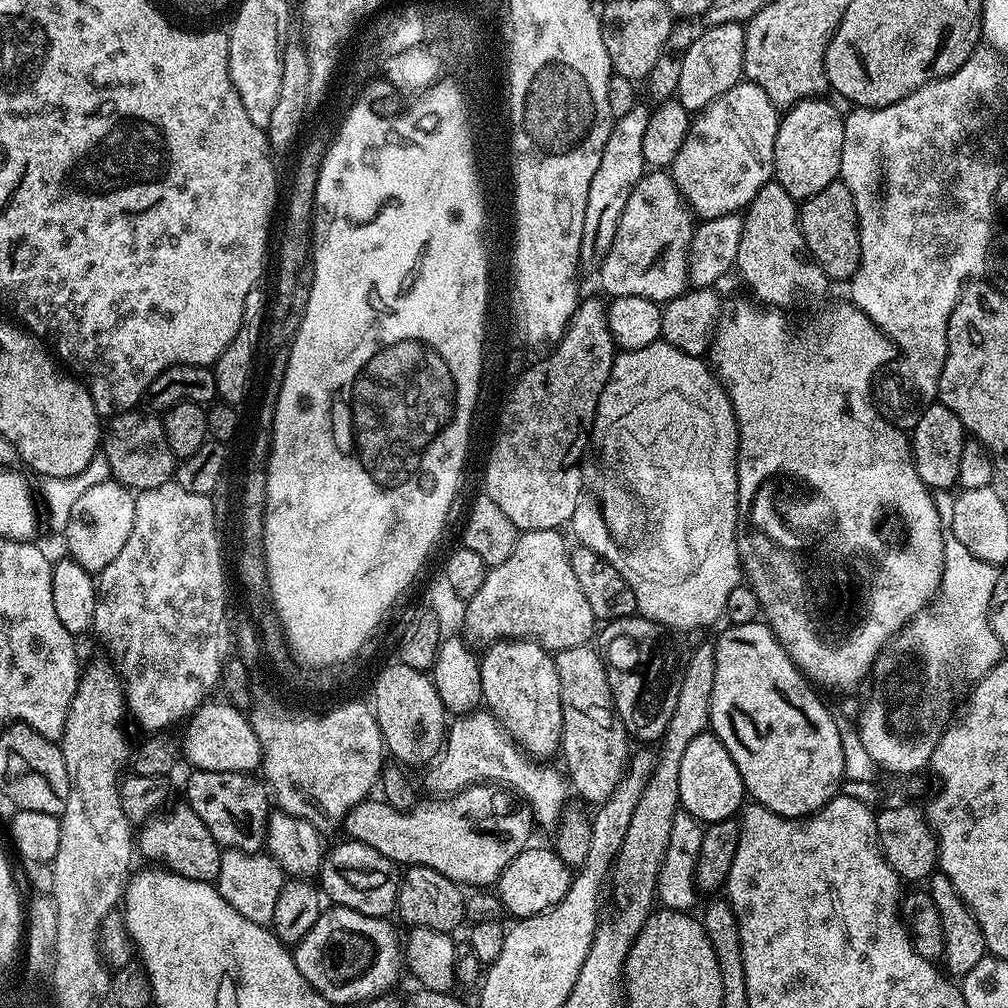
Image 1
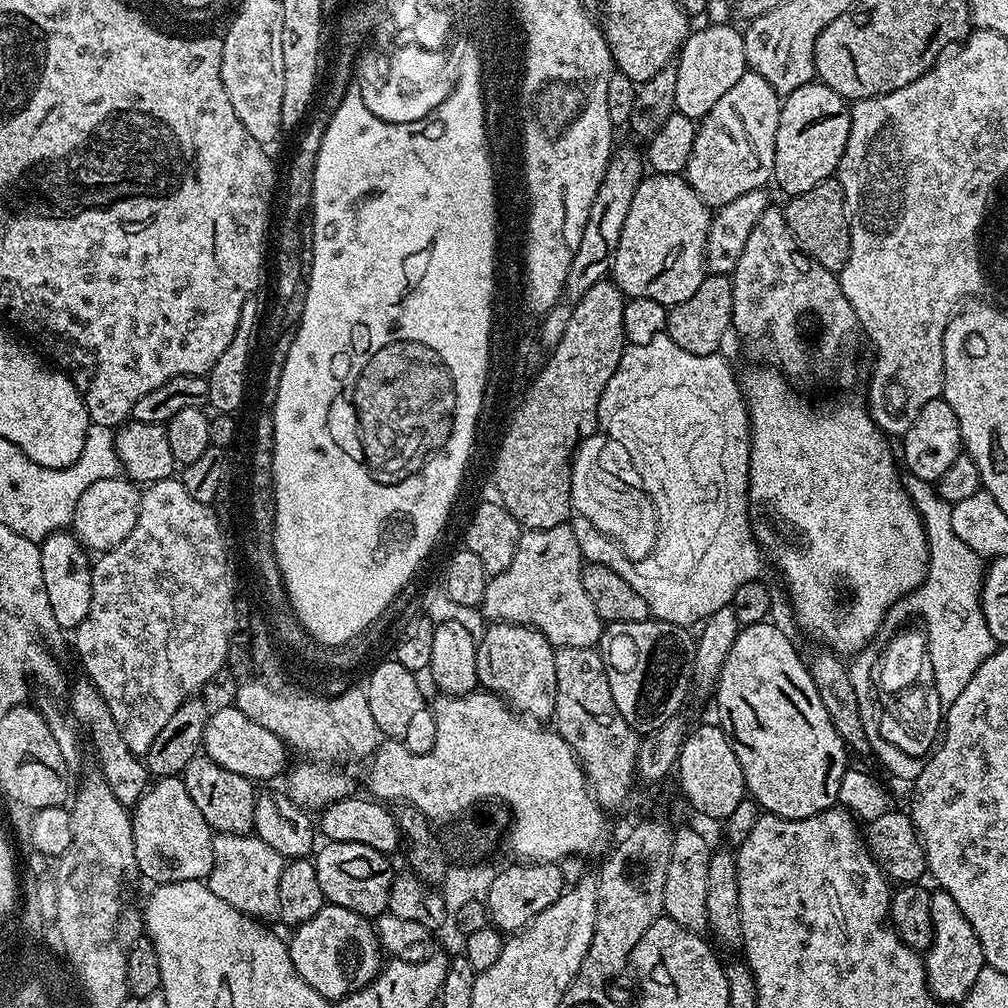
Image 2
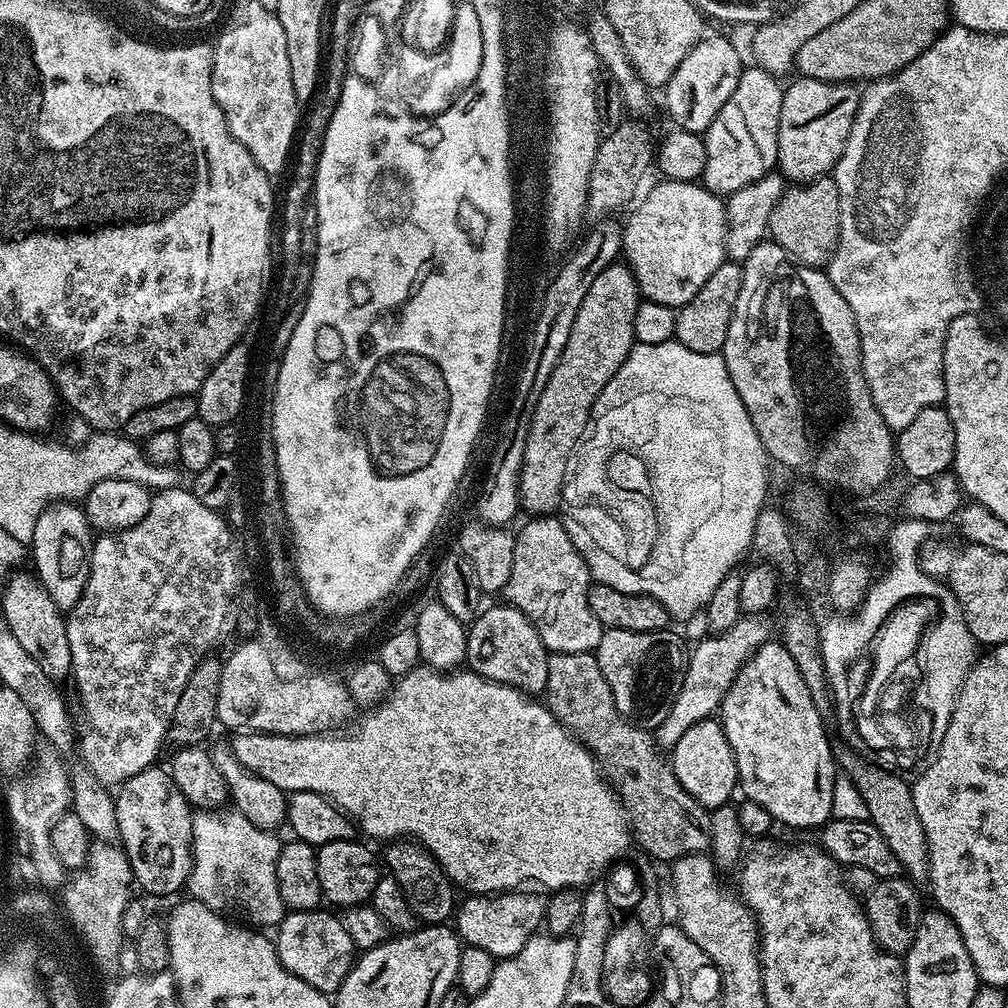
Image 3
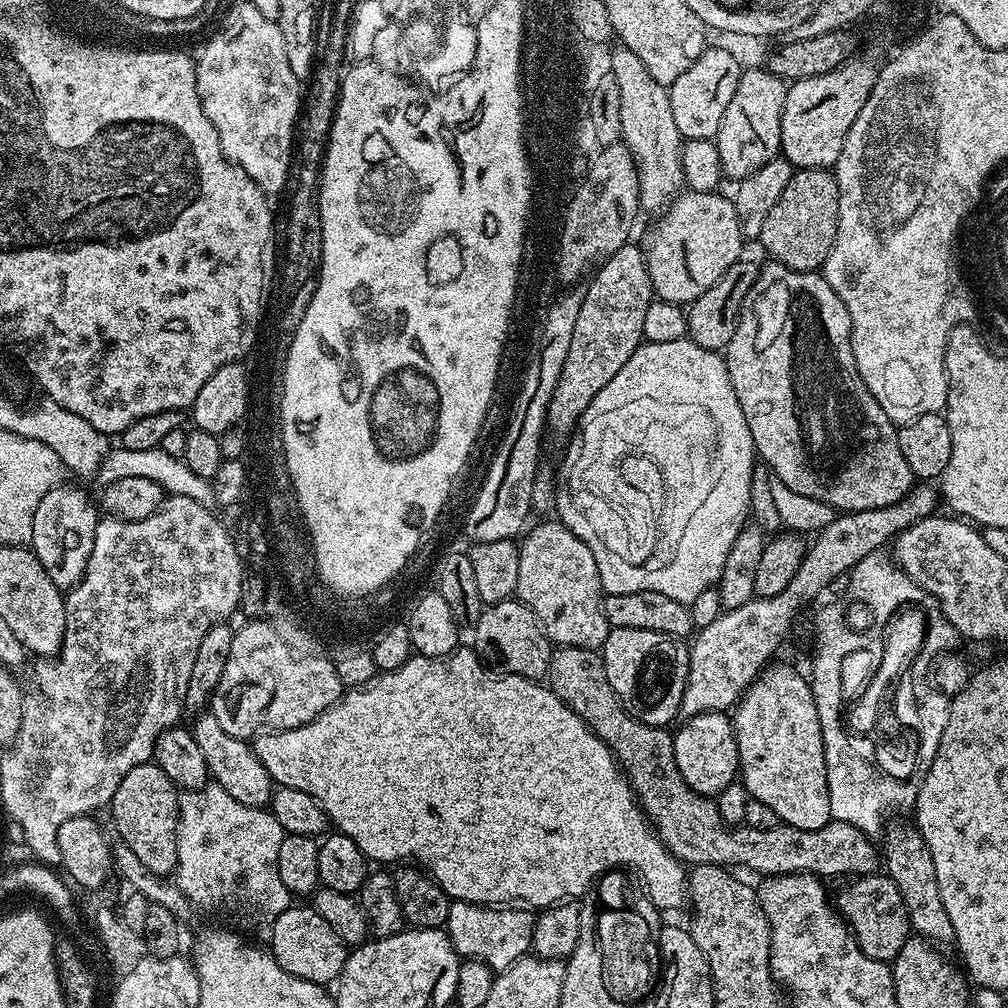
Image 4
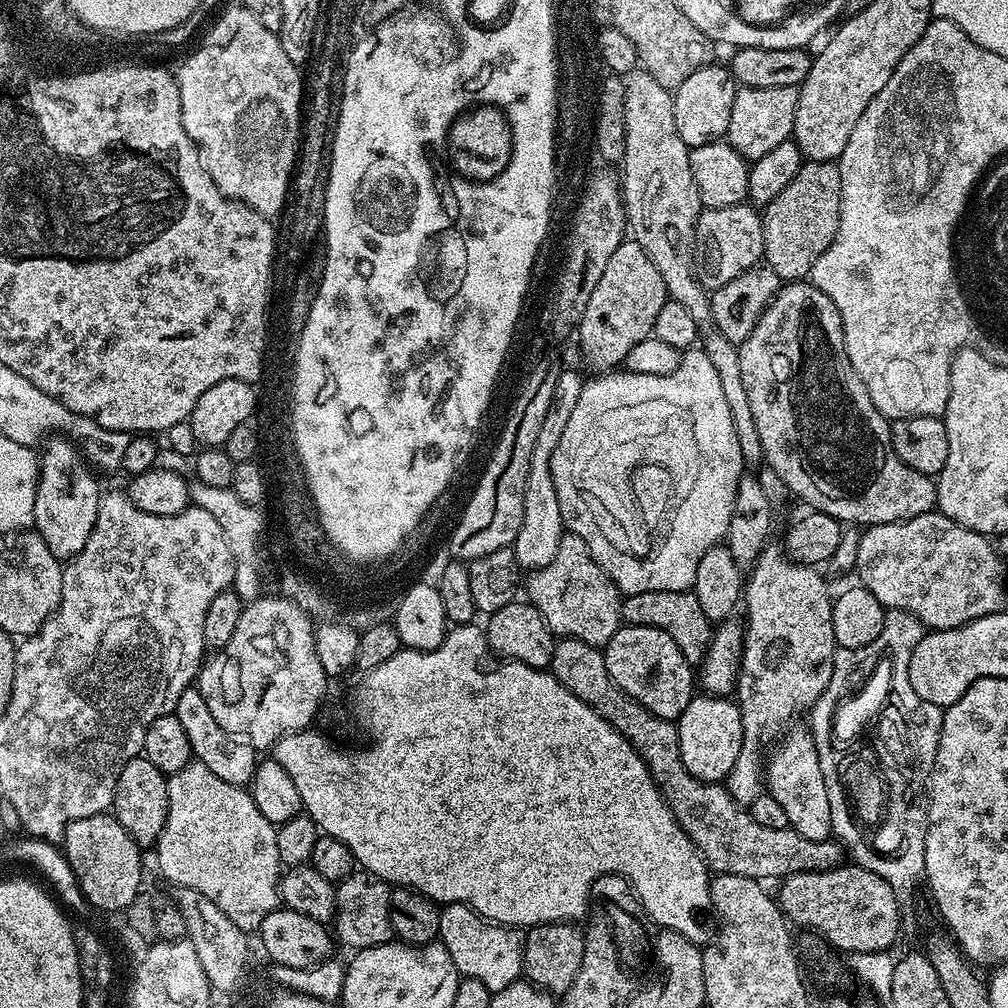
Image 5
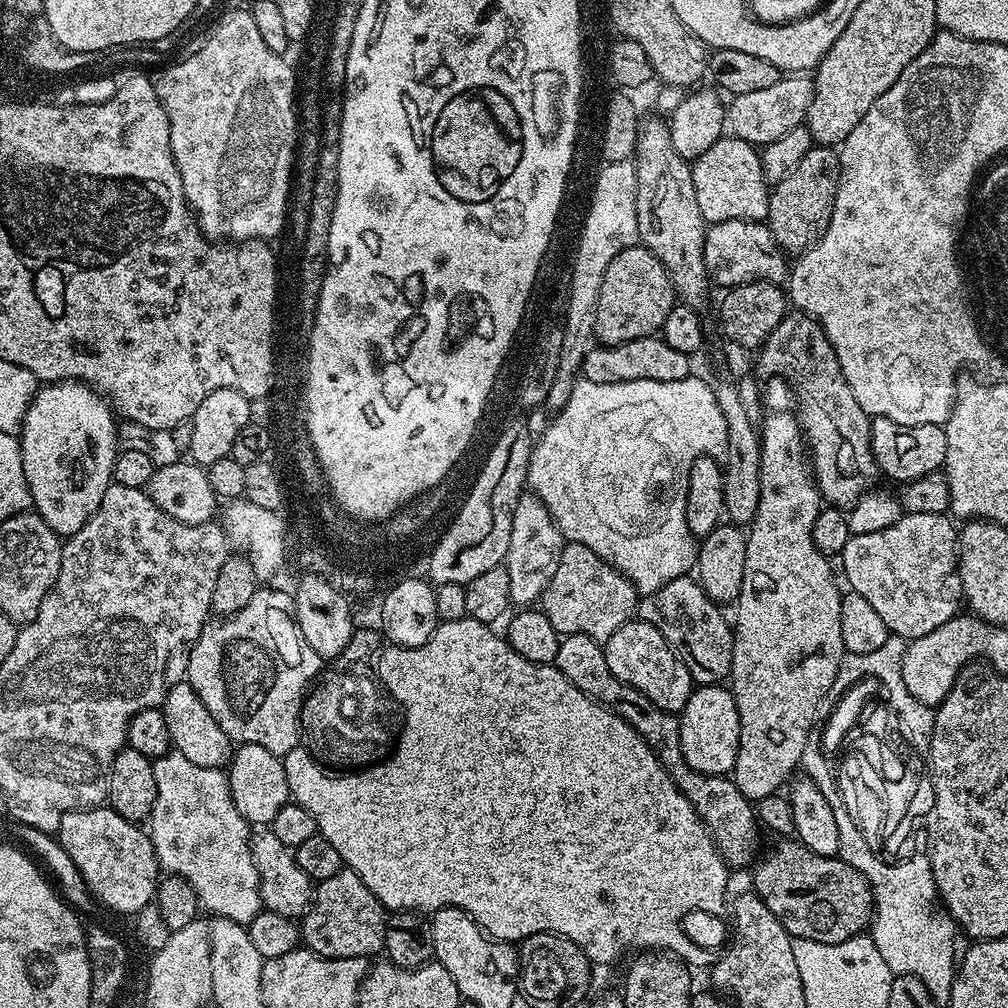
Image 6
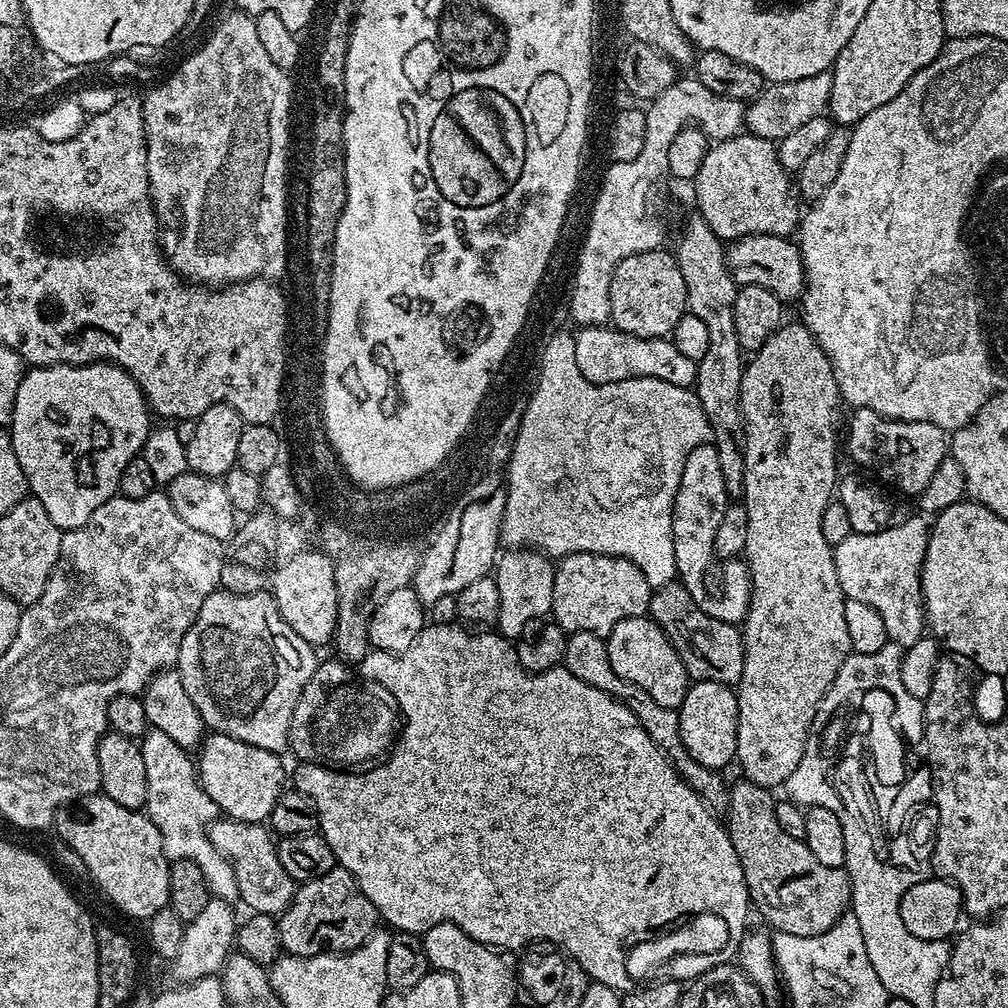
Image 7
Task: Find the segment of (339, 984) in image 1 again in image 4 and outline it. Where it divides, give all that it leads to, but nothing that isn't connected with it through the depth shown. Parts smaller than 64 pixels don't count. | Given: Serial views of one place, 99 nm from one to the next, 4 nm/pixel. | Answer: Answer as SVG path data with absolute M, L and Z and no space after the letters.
M311 906L287 908L285 912L278 914L278 918L270 926L270 932L272 932L270 951L278 966L282 966L282 970L303 980L325 986L331 985L340 977L349 949L344 941L338 938L338 934L330 930L322 914L315 912Z

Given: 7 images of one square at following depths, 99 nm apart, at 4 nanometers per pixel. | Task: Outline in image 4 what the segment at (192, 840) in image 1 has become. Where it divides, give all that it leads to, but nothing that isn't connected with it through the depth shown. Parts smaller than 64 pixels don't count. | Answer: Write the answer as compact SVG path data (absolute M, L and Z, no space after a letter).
M155 762L139 764L118 782L118 790L114 790L114 798L110 805L112 820L116 823L115 835L124 840L134 854L138 854L138 859L154 874L167 877L176 871L176 859L178 850L176 849L176 824L180 820L180 792L176 784L170 779Z

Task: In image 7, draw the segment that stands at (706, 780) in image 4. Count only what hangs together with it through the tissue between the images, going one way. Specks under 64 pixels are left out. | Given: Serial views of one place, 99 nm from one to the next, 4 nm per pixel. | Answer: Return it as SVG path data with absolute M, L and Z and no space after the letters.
M695 681L689 687L686 698L681 702L680 733L686 750L690 750L690 758L694 762L702 762L702 766L724 770L736 759L736 743L738 742L738 702L736 693L727 684L718 682Z

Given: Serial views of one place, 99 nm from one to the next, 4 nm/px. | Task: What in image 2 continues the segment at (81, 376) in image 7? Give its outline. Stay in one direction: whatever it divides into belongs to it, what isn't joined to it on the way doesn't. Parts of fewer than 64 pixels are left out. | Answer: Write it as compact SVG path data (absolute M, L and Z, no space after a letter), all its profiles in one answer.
M71 531L51 532L40 544L42 558L42 582L46 582L46 598L50 598L50 610L54 614L57 629L75 630L90 614L92 597L92 566L89 553Z

